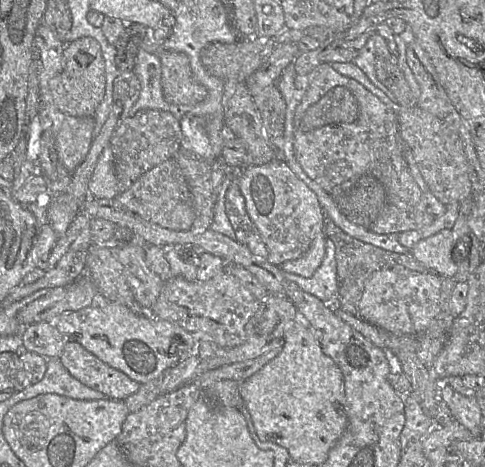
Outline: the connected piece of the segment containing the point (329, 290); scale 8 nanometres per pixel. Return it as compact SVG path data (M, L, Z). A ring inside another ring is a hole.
M327 238L325 257L311 278L285 272L282 275L286 280L292 281L304 292L309 293L324 303L336 300L338 292L337 266L335 260L335 245Z

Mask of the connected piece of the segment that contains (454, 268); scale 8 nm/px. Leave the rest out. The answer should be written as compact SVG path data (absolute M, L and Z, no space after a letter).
M443 229L421 239L410 251L428 272L440 278L453 278L458 271L459 262L465 261L468 256L468 250L459 247L456 247L454 253L455 245L452 230Z

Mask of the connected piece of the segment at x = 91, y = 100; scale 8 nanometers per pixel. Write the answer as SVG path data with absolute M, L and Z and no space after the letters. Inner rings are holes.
M82 37L67 43L63 56L63 70L49 81L54 104L61 112L71 116L92 116L103 99L106 86L101 46L92 37Z

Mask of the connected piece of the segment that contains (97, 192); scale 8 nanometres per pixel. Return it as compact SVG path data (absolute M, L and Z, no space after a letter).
M109 144L99 158L88 185L89 196L93 199L113 199L119 193L114 170L114 156Z

